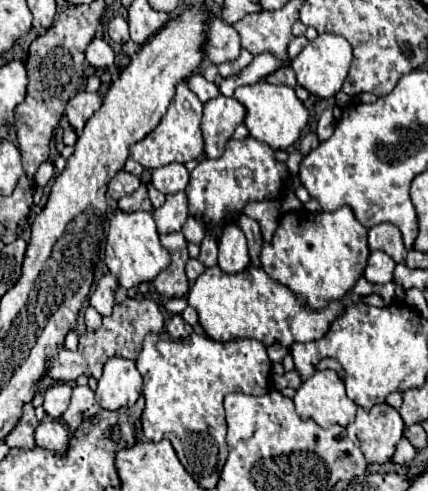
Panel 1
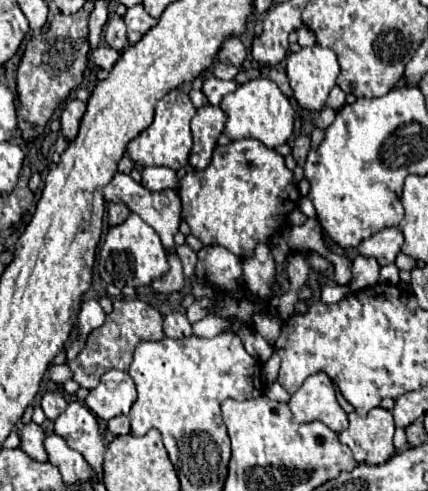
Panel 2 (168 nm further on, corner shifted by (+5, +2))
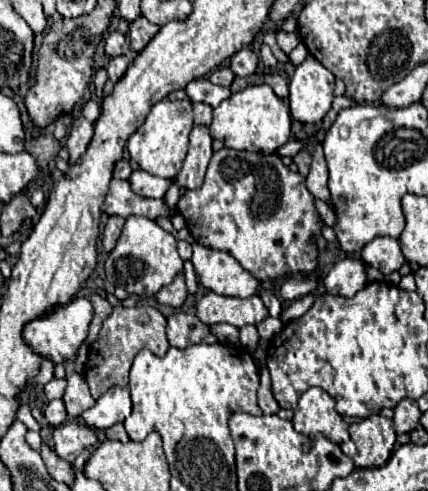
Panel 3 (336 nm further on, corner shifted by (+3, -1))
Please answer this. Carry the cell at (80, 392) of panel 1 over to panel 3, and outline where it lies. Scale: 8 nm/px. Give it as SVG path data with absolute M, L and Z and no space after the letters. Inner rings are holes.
M66 421L54 427L54 451L68 463L72 463L84 449L94 447L96 443L96 431L80 421Z

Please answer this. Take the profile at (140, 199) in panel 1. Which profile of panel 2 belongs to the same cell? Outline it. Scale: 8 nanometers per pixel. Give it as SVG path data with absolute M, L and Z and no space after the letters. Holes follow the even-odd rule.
M108 204L108 224L116 226L128 218L130 210L124 204Z

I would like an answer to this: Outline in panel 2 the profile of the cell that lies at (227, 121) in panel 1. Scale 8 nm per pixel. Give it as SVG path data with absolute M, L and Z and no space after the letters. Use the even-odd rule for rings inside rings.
M204 106L196 110L196 116L192 118L192 152L188 158L188 164L196 170L204 170L210 164L212 152L216 148L216 138L222 134L226 124L226 114L220 106Z

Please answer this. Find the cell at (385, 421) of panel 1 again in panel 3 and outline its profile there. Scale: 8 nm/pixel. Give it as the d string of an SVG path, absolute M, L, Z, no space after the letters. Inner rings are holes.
M370 415L349 426L350 439L340 445L358 468L382 467L396 445L392 419Z

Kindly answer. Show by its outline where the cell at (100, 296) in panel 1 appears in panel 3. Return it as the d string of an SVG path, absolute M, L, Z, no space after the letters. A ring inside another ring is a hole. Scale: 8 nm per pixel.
M76 297L72 303L60 305L52 313L48 313L46 317L28 323L24 327L24 339L26 339L28 345L32 345L32 349L36 353L44 355L46 359L50 359L54 363L62 363L62 361L68 361L68 359L76 357L78 347L88 337L88 325L90 325L92 317L94 317L92 303L88 299L84 299L84 297Z

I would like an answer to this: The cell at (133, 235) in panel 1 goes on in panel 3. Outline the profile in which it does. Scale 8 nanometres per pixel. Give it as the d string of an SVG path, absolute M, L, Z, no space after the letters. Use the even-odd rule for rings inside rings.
M128 217L116 247L110 251L110 259L118 271L118 279L124 283L128 293L134 295L156 295L160 287L170 285L176 273L182 271L182 259L176 251L176 237L166 233L154 221L146 217Z

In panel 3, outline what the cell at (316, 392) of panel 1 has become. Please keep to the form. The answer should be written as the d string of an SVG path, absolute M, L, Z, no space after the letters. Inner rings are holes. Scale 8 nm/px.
M310 387L300 395L292 423L296 431L308 437L322 433L334 443L342 443L350 439L348 425L334 409L334 399L322 387Z

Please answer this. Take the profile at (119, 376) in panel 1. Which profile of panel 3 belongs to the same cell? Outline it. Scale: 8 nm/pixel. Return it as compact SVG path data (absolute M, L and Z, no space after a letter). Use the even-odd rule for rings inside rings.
M110 387L96 403L82 413L86 425L94 429L108 429L114 423L122 423L132 411L132 399L128 387Z

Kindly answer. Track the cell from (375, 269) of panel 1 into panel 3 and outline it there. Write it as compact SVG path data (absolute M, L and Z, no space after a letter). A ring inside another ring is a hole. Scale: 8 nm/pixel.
M360 259L338 261L324 277L324 289L330 295L342 297L354 297L362 287L366 287L366 283L366 265Z

